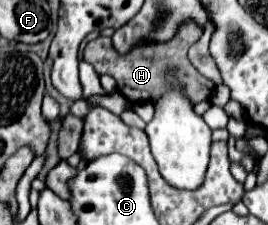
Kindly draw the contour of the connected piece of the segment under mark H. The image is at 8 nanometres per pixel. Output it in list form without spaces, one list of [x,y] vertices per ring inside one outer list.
[[[190,19],[188,23],[182,23],[182,25],[178,27],[176,35],[174,35],[170,41],[166,41],[166,43],[138,41],[138,43],[132,47],[132,51],[120,55],[118,51],[114,51],[110,37],[98,37],[98,39],[90,41],[90,43],[84,47],[82,57],[84,57],[84,61],[88,61],[88,63],[94,65],[94,71],[96,71],[98,75],[104,75],[104,73],[108,75],[108,73],[110,73],[110,75],[116,79],[116,83],[118,83],[118,91],[120,91],[124,97],[128,97],[132,103],[158,99],[158,97],[162,95],[162,91],[164,91],[164,79],[162,79],[162,75],[164,75],[164,71],[168,71],[168,69],[178,69],[178,81],[186,87],[188,97],[192,99],[192,103],[200,103],[200,101],[206,101],[206,99],[212,95],[212,89],[216,87],[216,83],[214,83],[212,79],[208,79],[208,77],[200,75],[200,73],[192,67],[192,63],[188,61],[188,57],[186,57],[188,49],[200,39],[200,35],[202,35],[202,29]]]

